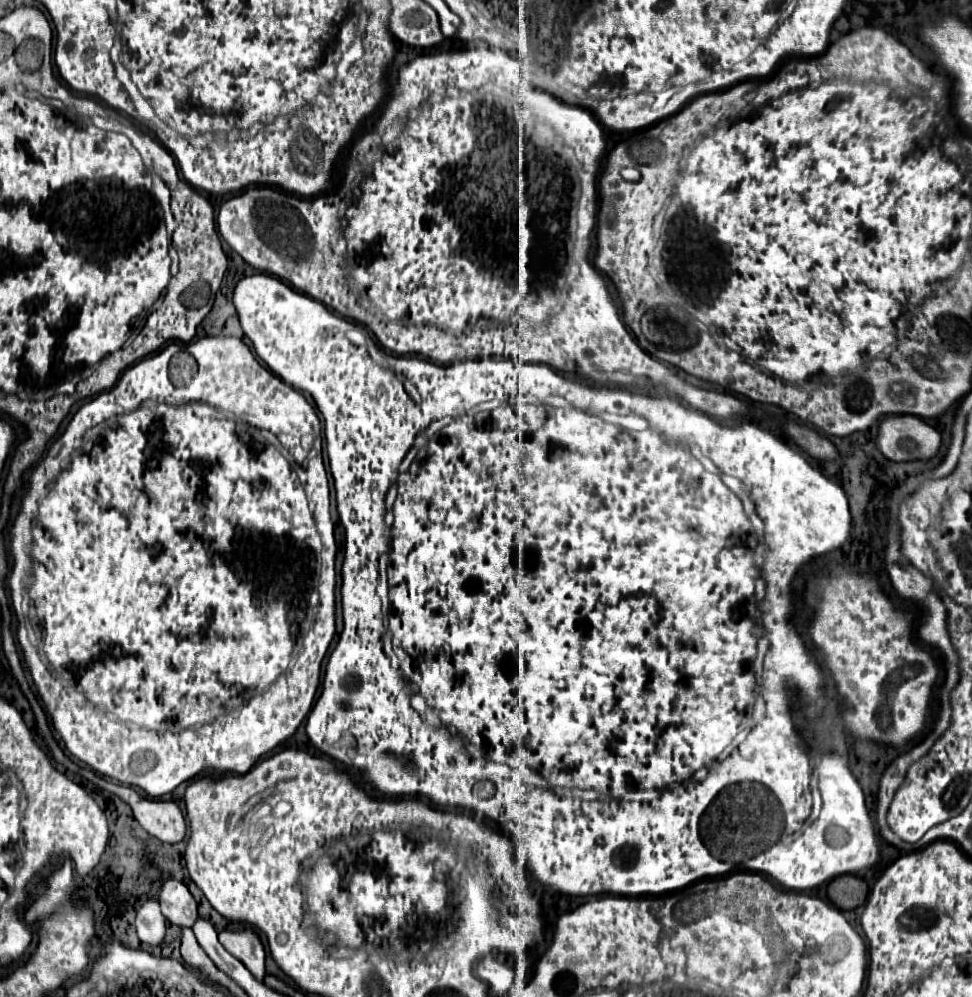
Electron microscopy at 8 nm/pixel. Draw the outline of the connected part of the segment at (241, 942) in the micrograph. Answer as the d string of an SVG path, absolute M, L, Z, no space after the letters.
M252 929L222 931L220 943L228 953L240 959L258 981L264 979L264 947Z

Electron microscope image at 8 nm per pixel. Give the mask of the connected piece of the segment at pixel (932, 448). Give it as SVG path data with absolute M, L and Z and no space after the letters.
M892 415L880 423L878 449L890 461L928 461L942 445L942 435L914 415Z

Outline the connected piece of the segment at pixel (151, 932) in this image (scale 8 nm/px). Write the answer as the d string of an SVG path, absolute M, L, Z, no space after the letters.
M146 901L136 913L136 931L142 943L156 947L166 935L166 917L162 917L160 905L156 901Z

